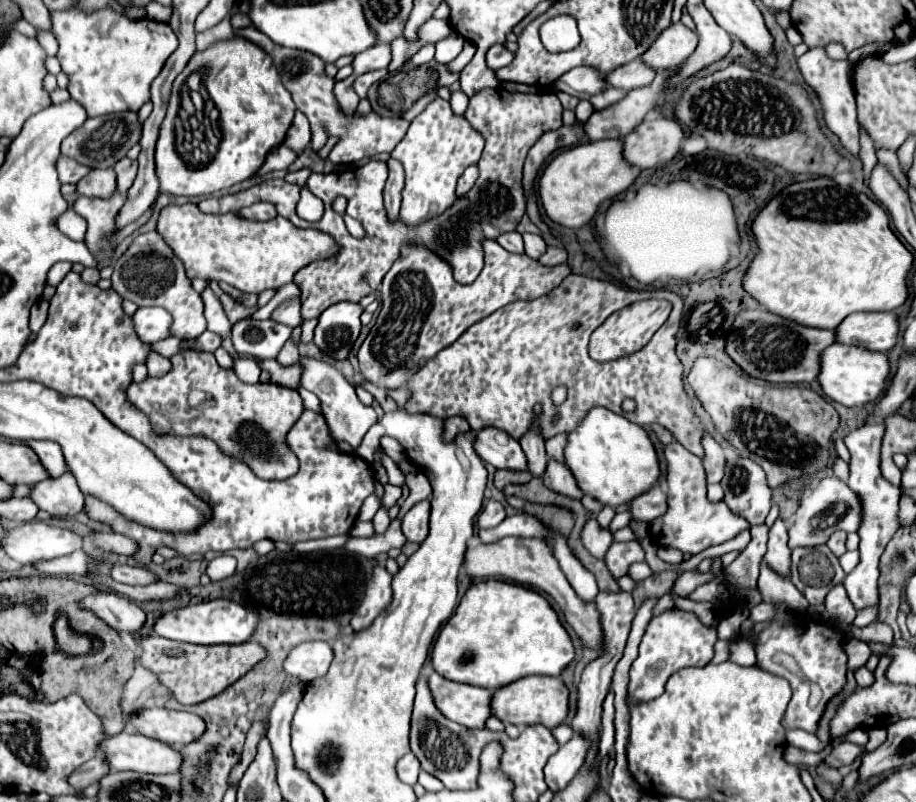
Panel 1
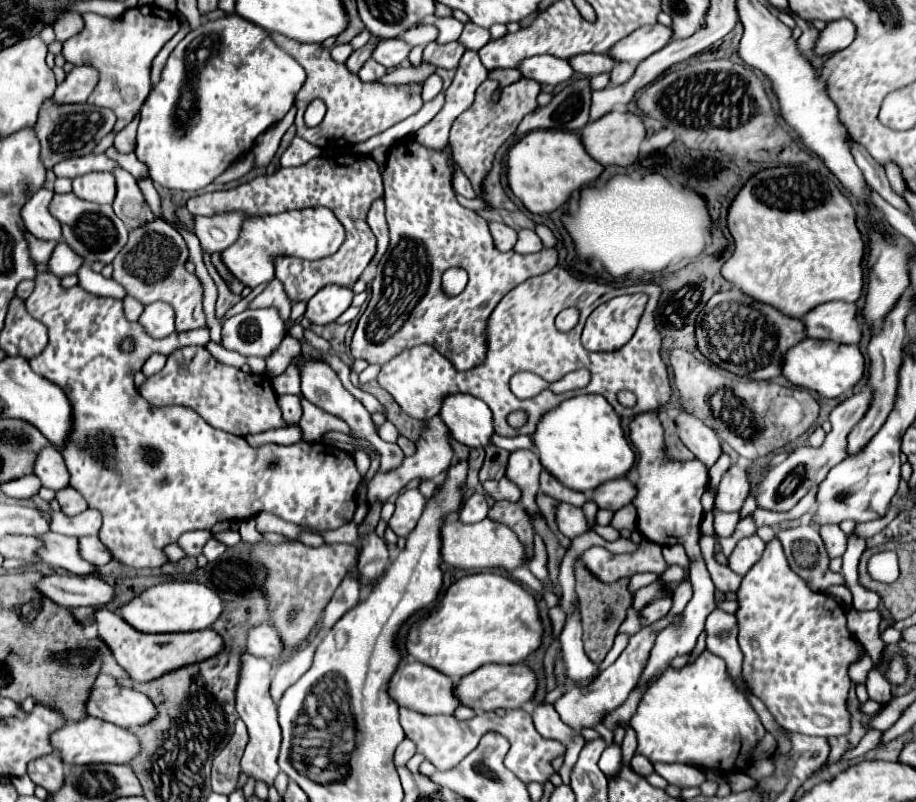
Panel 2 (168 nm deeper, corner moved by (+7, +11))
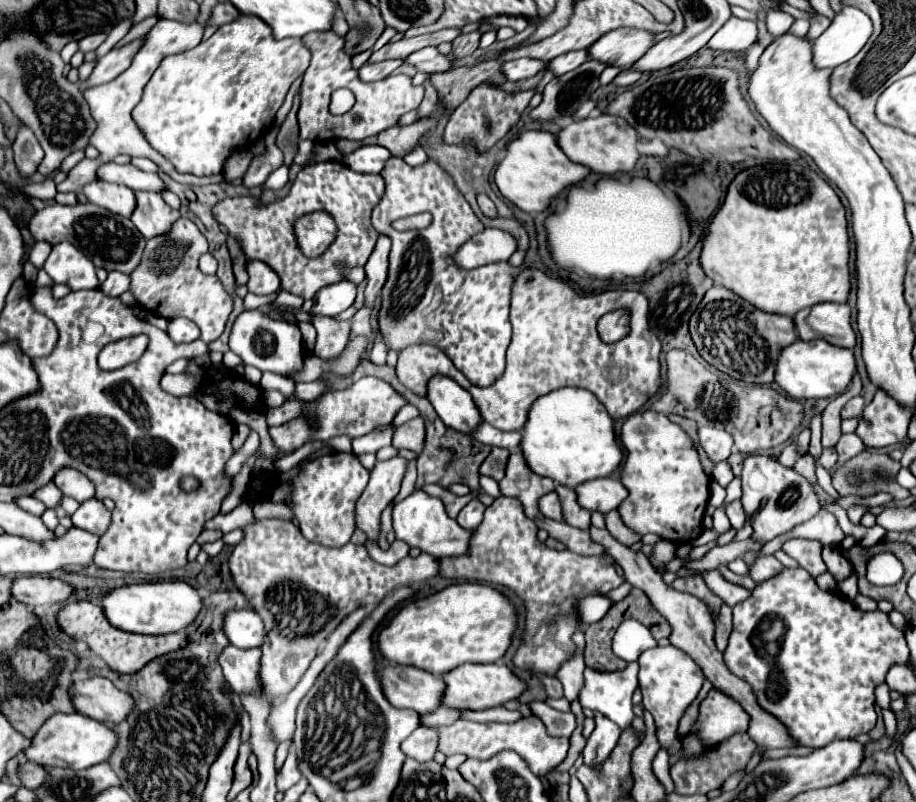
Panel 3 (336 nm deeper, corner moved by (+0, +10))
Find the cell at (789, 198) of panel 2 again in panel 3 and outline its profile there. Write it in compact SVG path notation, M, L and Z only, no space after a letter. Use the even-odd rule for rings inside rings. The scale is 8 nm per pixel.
M765 163L765 165L755 165L755 167L747 167L743 169L731 183L725 195L725 201L721 205L721 209L713 215L707 233L703 237L703 247L701 247L701 255L699 255L699 265L703 269L703 273L713 279L715 283L723 285L725 289L733 291L735 295L739 295L741 299L745 299L747 303L753 303L755 307L761 307L761 311L769 311L769 313L779 313L779 315L789 315L793 317L797 311L805 309L805 307L813 307L817 303L823 301L833 301L833 303L847 303L849 297L849 235L847 235L847 219L845 219L845 209L837 197L837 193L831 189L831 185L813 169L809 169L807 165L801 163Z

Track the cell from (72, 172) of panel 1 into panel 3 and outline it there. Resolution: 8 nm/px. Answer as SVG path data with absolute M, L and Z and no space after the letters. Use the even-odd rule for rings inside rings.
M105 163L97 169L97 175L105 181L125 185L133 191L153 191L153 193L163 193L167 187L163 179L157 173L145 173L137 169L135 165L115 165L115 163Z

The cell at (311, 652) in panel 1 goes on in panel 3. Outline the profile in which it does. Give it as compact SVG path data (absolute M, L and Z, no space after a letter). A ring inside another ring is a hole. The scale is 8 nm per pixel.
M233 609L223 617L223 631L235 647L261 647L265 629L261 617L253 609Z

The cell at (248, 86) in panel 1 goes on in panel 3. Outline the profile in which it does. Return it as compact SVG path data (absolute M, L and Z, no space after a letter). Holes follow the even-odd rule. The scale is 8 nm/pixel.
M239 15L235 21L217 29L217 33L201 41L195 49L163 59L149 83L145 85L133 119L145 133L147 141L165 155L179 173L217 175L233 147L247 147L273 123L295 77L309 67L311 53L299 37L275 39L271 27L255 15Z

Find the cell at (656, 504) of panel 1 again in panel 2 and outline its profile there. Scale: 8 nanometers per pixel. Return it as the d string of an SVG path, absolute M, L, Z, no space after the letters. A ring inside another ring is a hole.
M616 478L616 480L610 480L610 482L602 484L598 490L594 490L592 500L600 508L620 510L620 508L632 504L636 494L638 494L638 490L628 478Z

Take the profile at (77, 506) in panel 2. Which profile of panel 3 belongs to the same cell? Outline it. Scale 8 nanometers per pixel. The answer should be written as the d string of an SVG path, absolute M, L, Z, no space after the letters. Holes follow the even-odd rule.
M89 499L81 503L81 507L71 515L71 521L75 527L81 527L95 535L103 535L109 529L111 511L107 511L99 499Z

